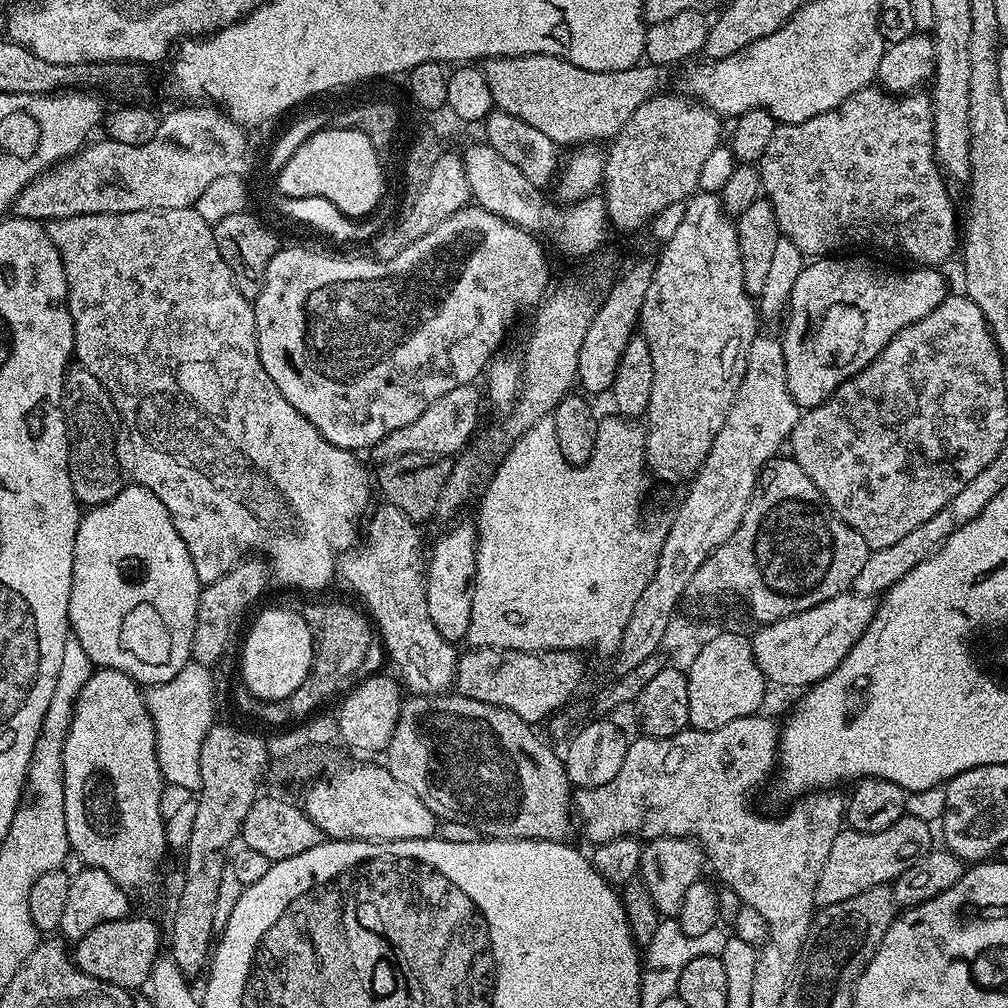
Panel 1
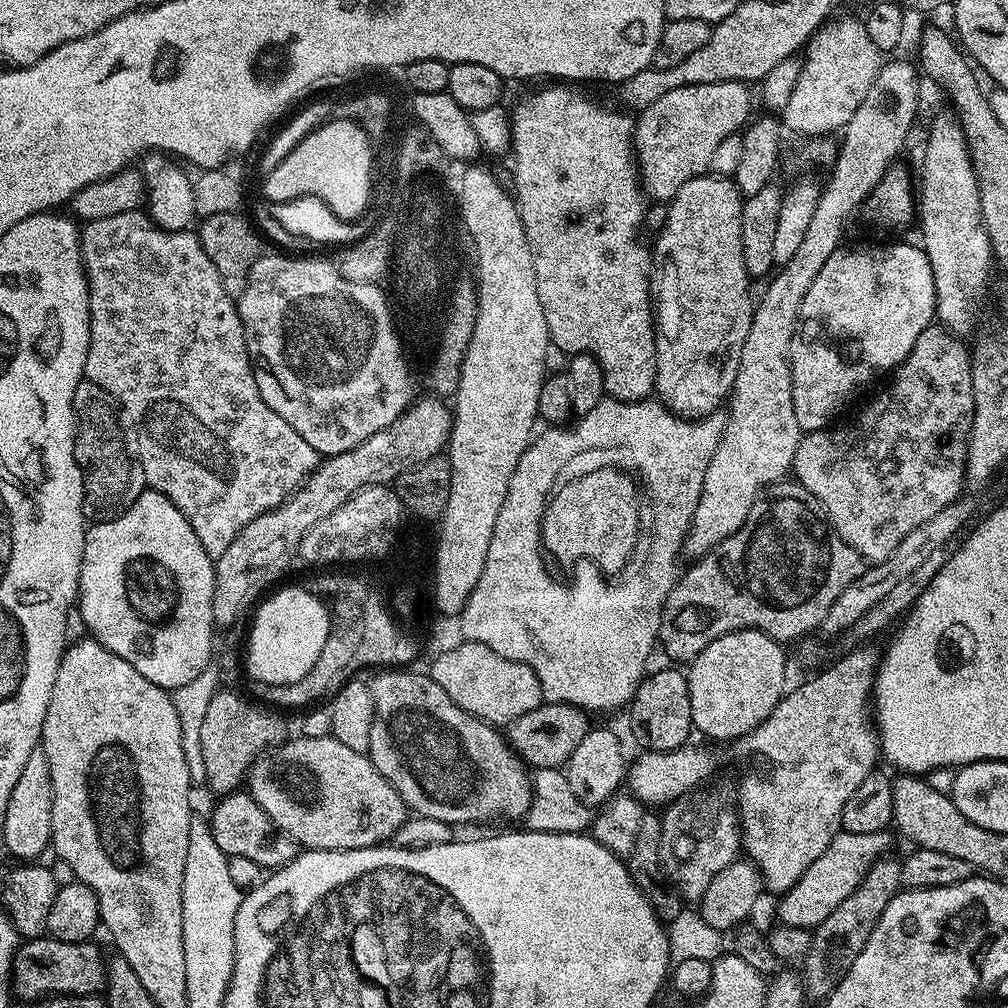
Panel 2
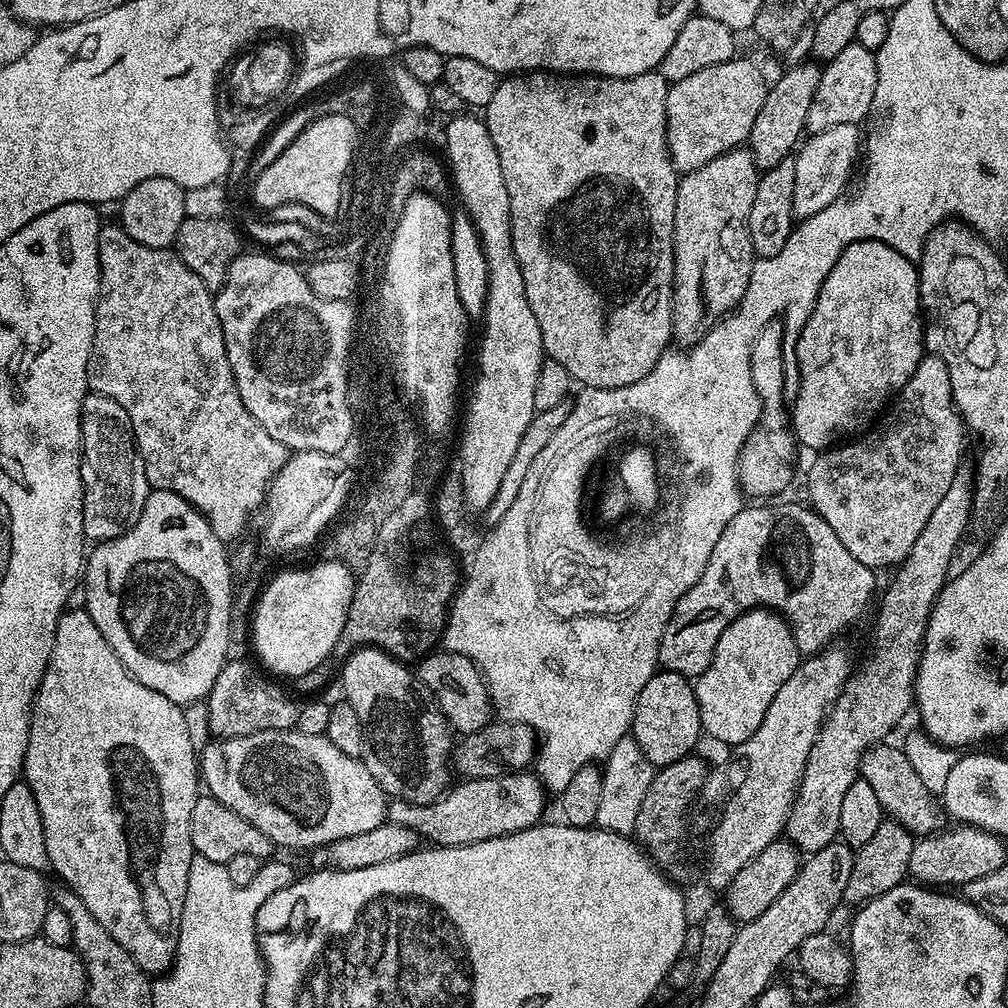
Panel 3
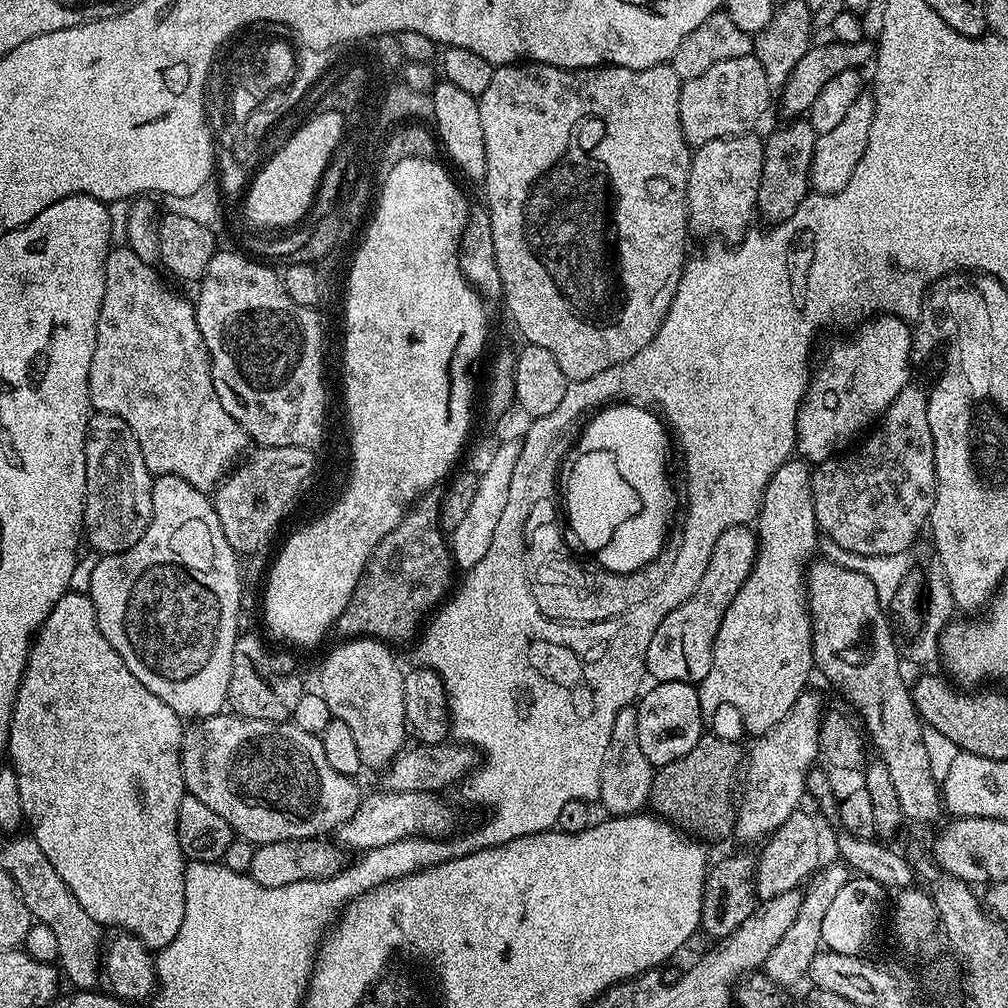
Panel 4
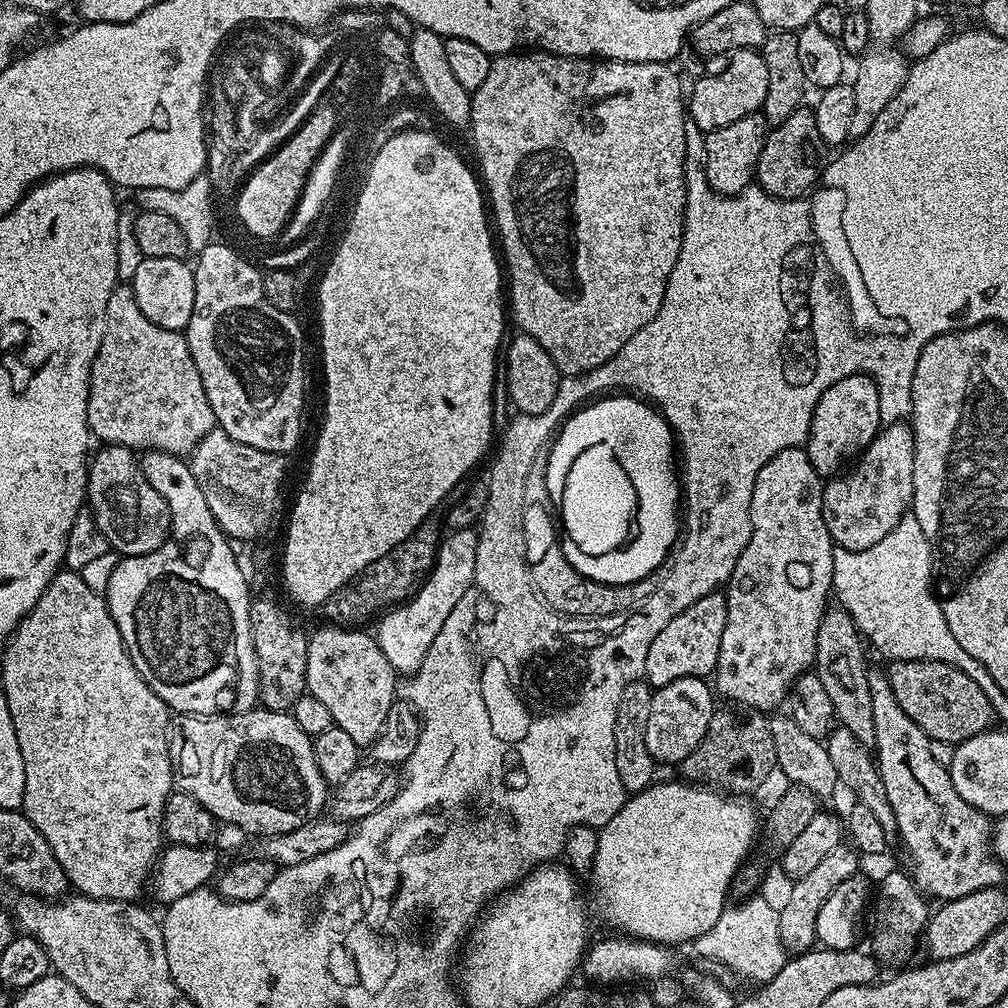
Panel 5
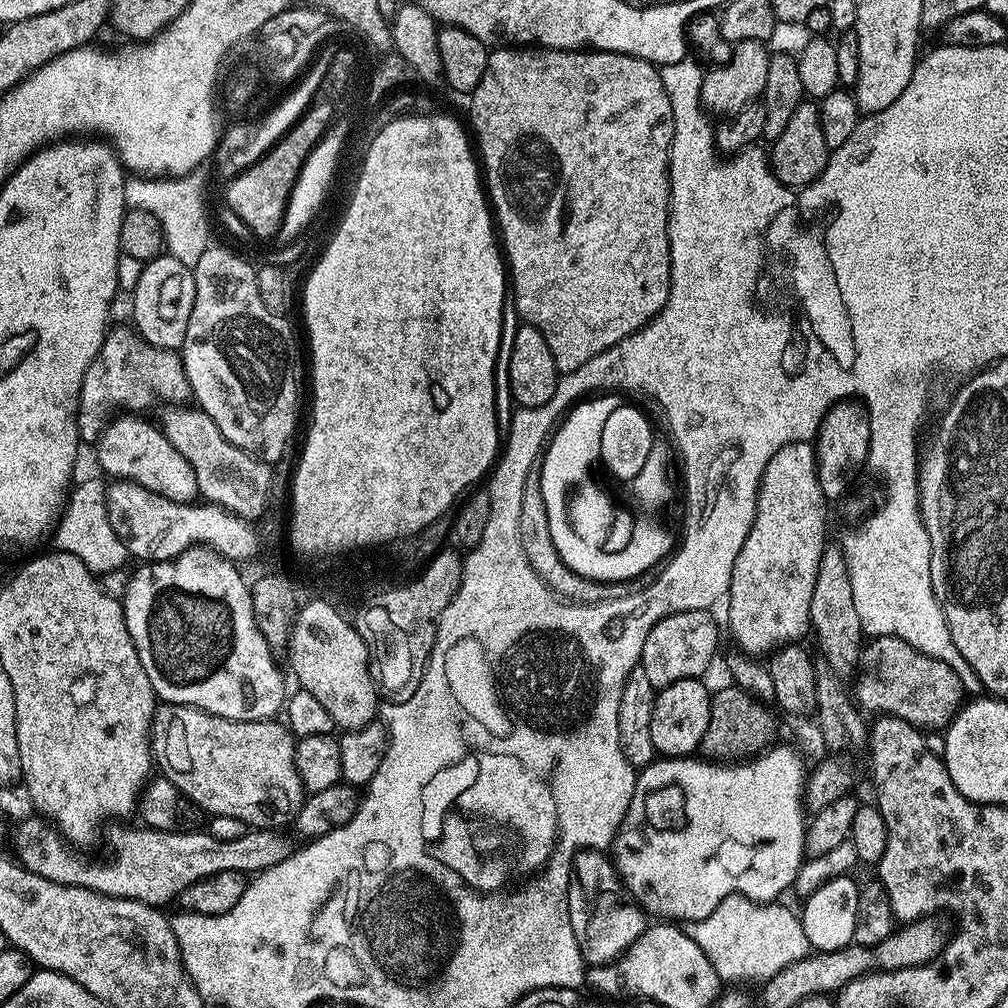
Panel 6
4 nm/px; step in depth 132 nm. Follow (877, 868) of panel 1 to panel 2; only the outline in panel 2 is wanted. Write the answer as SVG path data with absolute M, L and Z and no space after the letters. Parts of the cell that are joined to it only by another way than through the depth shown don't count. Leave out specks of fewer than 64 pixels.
M839 831L836 837L822 850L822 855L815 862L810 862L806 874L794 882L790 891L783 893L780 900L779 923L785 928L817 928L830 913L837 908L845 898L850 898L854 890L866 878L870 866L885 855L884 852L892 844L891 831L875 832L874 834L854 834L853 832Z

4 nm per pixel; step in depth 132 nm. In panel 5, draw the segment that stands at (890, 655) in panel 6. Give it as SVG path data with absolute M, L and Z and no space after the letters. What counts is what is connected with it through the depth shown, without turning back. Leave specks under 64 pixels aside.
M898 660L889 668L892 669L887 669L886 675L898 706L914 718L929 740L955 746L993 727L994 713L990 698L986 698L974 678L966 678L962 670L933 660Z

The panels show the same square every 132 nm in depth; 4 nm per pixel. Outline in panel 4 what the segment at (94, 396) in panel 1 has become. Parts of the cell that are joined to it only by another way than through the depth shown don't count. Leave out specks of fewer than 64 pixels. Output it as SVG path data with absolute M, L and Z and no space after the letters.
M93 411L86 430L86 498L84 530L93 549L100 554L124 552L150 526L152 517L152 473L146 470L138 438L122 418L109 412Z

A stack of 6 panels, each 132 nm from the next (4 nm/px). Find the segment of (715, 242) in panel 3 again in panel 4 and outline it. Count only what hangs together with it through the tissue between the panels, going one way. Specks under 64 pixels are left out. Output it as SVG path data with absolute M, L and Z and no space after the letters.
M756 134L727 136L725 140L699 145L692 154L686 186L689 229L693 233L717 232L724 242L743 240L754 217L763 161L764 140Z

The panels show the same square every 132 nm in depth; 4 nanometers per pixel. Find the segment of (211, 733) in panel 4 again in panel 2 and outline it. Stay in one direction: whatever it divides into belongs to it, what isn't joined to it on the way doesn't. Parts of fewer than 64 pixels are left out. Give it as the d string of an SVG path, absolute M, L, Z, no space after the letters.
M331 734L322 738L297 735L271 755L259 757L248 769L246 791L304 850L375 848L391 841L410 815L398 790L382 778L367 755L342 746Z

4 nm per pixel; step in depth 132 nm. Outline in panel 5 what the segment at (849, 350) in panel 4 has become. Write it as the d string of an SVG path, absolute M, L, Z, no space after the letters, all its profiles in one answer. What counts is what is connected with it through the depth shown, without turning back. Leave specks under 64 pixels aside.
M847 376L834 382L834 386L830 386L822 398L818 398L818 406L814 406L810 422L806 451L814 470L821 478L837 475L870 446L881 427L880 391L871 376Z

